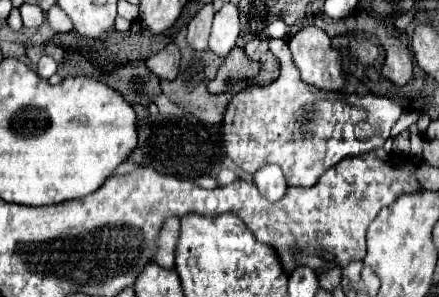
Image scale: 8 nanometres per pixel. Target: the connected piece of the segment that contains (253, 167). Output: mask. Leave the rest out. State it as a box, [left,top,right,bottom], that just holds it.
[225,40,403,188]

